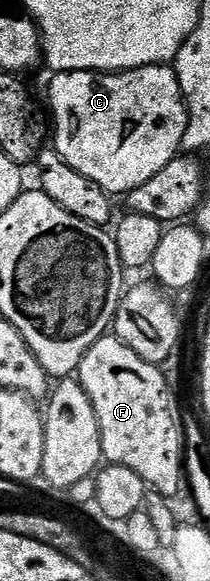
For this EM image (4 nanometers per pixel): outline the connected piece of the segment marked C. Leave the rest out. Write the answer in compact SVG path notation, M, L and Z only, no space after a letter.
M171 64L125 69L122 73L70 71L58 73L48 85L52 125L56 128L54 148L67 165L102 187L109 195L127 195L142 187L181 152L188 126L188 109Z

